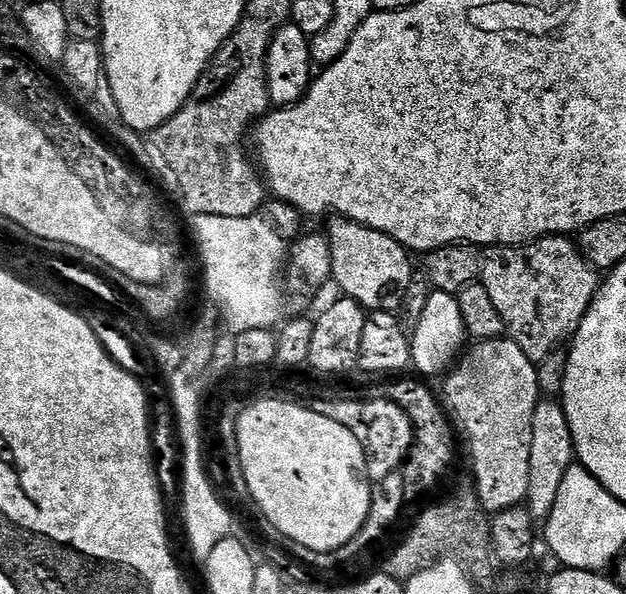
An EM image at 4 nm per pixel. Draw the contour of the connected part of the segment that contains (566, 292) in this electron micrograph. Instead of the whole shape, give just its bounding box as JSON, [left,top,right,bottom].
[479,234,598,366]

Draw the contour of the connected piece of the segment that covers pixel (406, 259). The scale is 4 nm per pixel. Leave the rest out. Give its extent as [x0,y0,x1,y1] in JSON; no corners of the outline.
[326,215,414,312]

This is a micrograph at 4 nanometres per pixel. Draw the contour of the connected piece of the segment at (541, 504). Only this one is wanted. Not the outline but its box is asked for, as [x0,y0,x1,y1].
[526,398,576,521]

